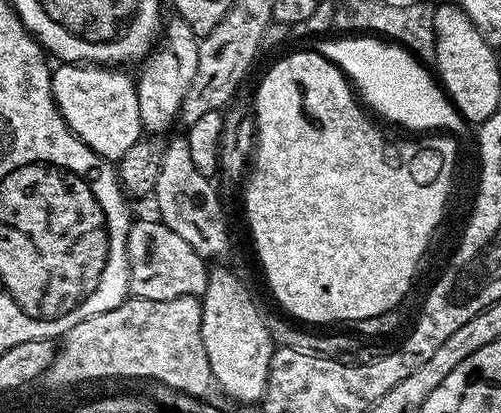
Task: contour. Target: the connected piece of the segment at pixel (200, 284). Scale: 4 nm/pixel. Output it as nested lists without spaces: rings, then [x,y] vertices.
[[[156,218],[153,219],[141,219],[138,223],[136,220],[130,222],[129,225],[127,233],[129,295],[147,301],[171,301],[171,297],[187,297],[188,295],[200,297],[204,295],[210,273],[206,260],[201,259],[199,253],[195,253],[195,249],[191,249],[191,245],[187,245],[187,241],[183,241],[183,237],[179,237],[179,233],[167,229],[167,225]]]

